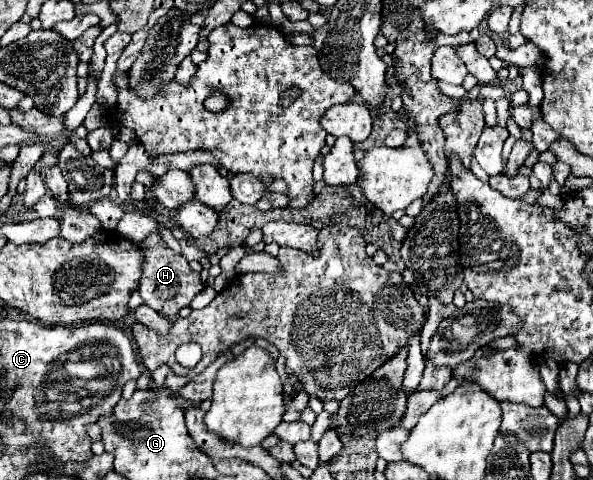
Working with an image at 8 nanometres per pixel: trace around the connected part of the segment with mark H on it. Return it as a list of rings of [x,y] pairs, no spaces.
[[[153,233],[145,239],[145,251],[143,251],[143,277],[139,283],[139,293],[145,301],[145,305],[149,305],[151,309],[155,309],[157,313],[173,319],[177,317],[181,307],[187,307],[195,295],[199,295],[203,291],[203,283],[199,273],[195,273],[187,259],[183,255],[173,253],[161,239],[161,235]]]

